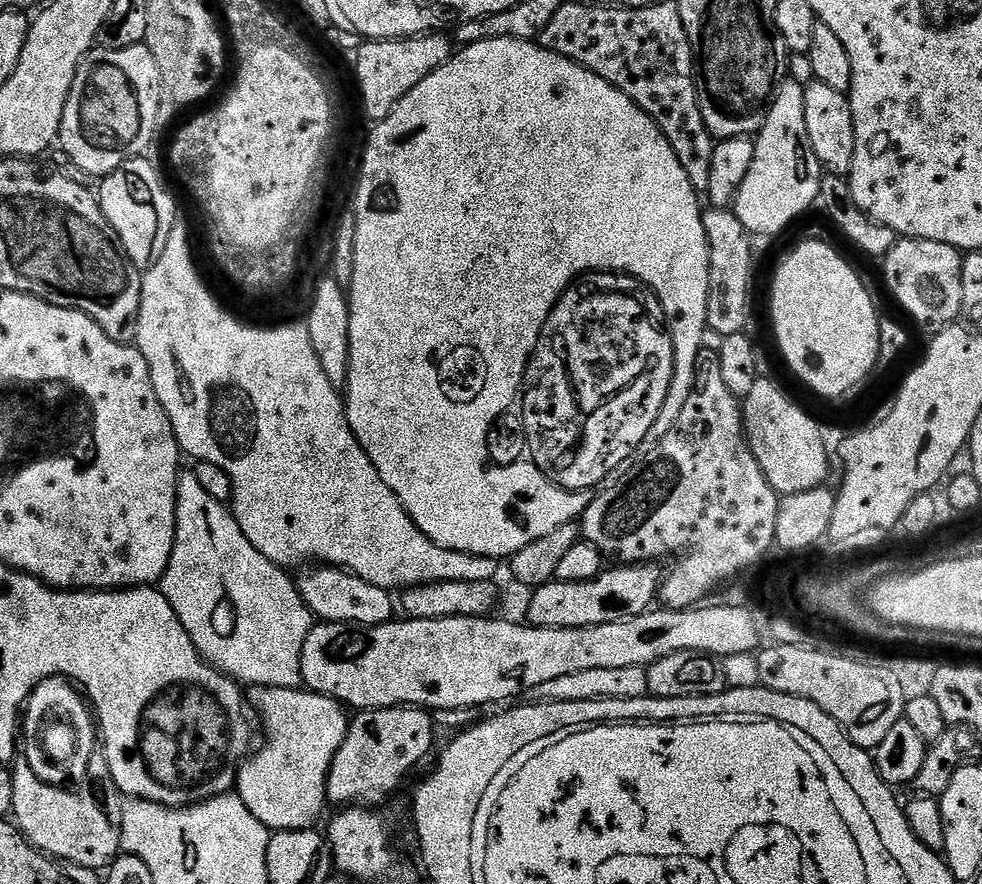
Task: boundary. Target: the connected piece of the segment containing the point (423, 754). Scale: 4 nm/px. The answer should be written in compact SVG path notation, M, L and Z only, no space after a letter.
M411 706L394 708L370 708L360 710L351 717L348 733L334 754L334 762L328 771L327 803L340 804L336 806L380 806L384 799L400 784L400 779L411 770L415 764L420 764L428 756L432 743L436 740L436 732L432 729L431 711Z

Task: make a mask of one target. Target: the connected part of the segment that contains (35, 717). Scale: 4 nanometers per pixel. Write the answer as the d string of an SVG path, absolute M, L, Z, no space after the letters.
M67 679L43 680L32 691L22 712L23 763L28 764L42 782L72 786L75 780L89 775L94 763L92 747L95 744L97 747L98 732L89 705L82 699L81 693Z

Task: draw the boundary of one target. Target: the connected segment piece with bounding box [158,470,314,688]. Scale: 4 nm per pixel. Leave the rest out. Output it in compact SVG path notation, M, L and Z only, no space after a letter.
M188 470L181 475L176 481L174 550L158 587L166 602L174 606L174 614L178 614L206 663L244 686L299 688L303 685L302 646L306 646L306 638L314 627L314 617L300 597L296 580L288 576L291 575L270 562L262 550L250 546L250 538L242 534L242 526L238 526L235 516L202 490L195 471Z

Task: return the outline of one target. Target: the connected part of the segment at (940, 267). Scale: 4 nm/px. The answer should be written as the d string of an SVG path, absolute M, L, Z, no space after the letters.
M907 238L897 239L896 244L888 251L887 256L883 257L884 280L888 283L888 288L892 291L892 296L898 303L904 307L904 312L916 324L921 324L924 328L936 328L932 330L943 330L949 326L955 325L961 319L960 311L962 310L962 262L964 256L960 249L950 246L946 242L934 242L933 240L910 240Z

